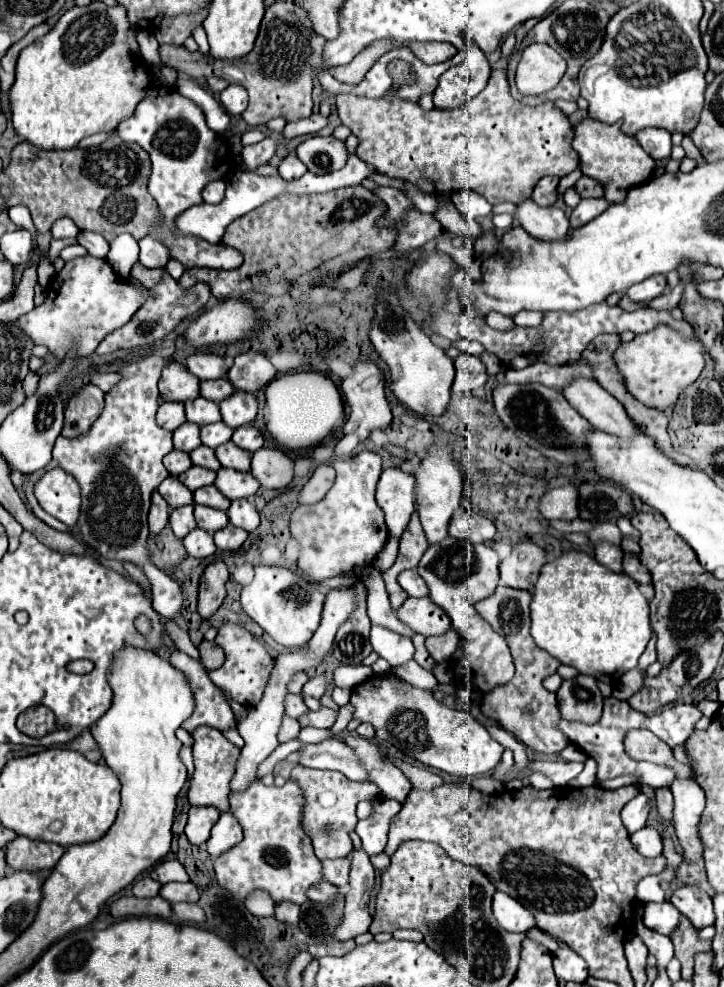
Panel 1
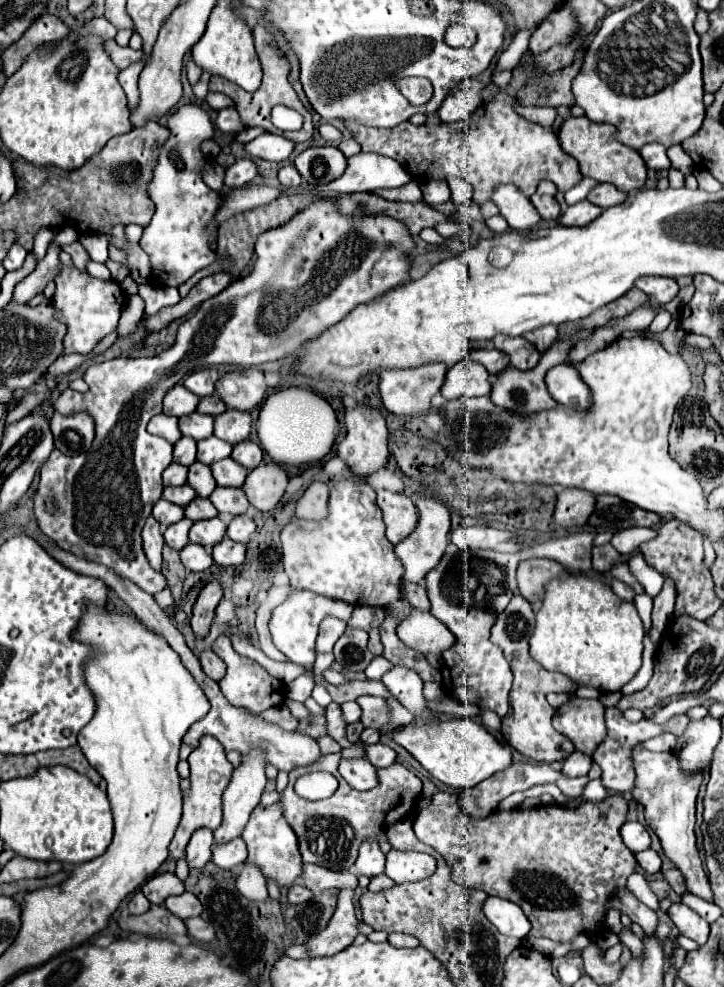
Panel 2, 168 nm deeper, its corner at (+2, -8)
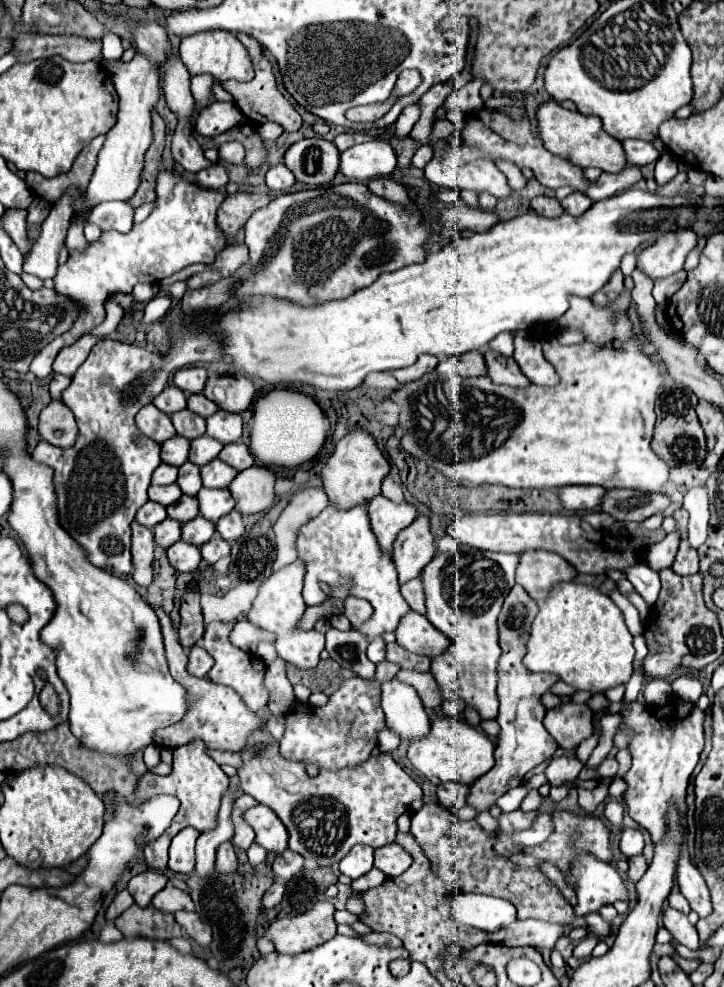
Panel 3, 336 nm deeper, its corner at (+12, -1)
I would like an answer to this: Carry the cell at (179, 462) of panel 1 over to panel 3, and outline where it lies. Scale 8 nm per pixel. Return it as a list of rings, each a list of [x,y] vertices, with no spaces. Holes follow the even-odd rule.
[[[161,463],[155,471],[153,471],[153,479],[151,485],[171,485],[177,481],[177,467]]]

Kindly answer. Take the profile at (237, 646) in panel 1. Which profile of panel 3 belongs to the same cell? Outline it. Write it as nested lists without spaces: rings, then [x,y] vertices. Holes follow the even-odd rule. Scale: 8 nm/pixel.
[[[211,621],[211,623],[205,625],[205,633],[203,633],[201,645],[215,659],[215,665],[209,671],[209,679],[215,681],[215,683],[219,683],[219,685],[233,687],[241,695],[241,699],[245,701],[245,705],[251,711],[259,713],[259,711],[263,711],[267,707],[267,701],[269,701],[269,691],[263,685],[263,679],[265,679],[265,663],[261,659],[257,659],[255,655],[245,653],[245,651],[237,649],[235,645],[231,645],[231,641],[229,641],[231,627],[233,627],[233,623],[221,623],[221,621]]]

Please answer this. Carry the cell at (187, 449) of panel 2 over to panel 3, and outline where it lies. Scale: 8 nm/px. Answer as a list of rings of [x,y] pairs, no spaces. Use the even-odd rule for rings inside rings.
[[[179,435],[167,439],[161,445],[161,461],[175,467],[181,467],[187,461],[187,453],[189,453],[189,441]]]

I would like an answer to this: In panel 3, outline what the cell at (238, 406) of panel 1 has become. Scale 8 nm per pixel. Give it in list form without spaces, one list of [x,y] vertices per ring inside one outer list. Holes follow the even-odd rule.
[[[219,409],[211,417],[207,417],[207,435],[221,441],[223,445],[239,441],[241,439],[241,427],[243,427],[241,415],[227,413],[223,409]]]

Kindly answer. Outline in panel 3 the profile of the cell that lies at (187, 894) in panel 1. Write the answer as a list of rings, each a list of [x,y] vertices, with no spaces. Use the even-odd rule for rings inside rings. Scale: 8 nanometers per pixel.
[[[167,885],[153,897],[153,907],[163,913],[177,913],[181,909],[193,911],[193,901],[187,891],[181,891],[173,885]]]

